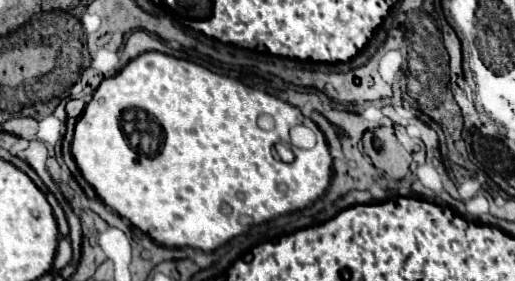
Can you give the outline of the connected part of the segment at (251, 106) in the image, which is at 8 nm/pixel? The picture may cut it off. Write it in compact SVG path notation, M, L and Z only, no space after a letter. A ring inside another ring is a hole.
M149 51L145 55L139 55L137 59L133 59L123 71L119 71L115 77L105 79L91 103L85 107L81 119L75 125L75 137L73 137L73 145L71 145L71 153L83 173L83 177L95 187L97 195L101 197L101 201L111 207L113 211L117 211L121 217L129 219L135 227L139 227L143 233L147 233L153 241L157 241L159 245L165 247L193 247L193 249L201 249L201 251L215 251L217 247L221 247L223 243L227 243L229 239L245 233L249 227L271 221L275 217L287 215L287 213L295 213L301 211L305 207L309 207L311 203L315 203L317 199L323 197L323 193L327 191L329 183L331 183L331 155L329 155L329 147L325 141L325 135L321 133L321 129L307 117L301 115L301 111L277 97L271 97L263 91L257 91L253 87L245 87L243 83L231 79L231 77L223 77L217 73L211 73L209 69L185 61L185 59L175 59L169 57L165 53L157 53L157 51ZM261 115L271 115L273 119L273 129L265 131L259 127L259 117ZM295 125L305 125L309 129L315 131L317 135L317 145L313 149L299 149L297 147L297 157L293 163L283 163L279 159L273 157L273 145L277 141L289 141L289 129Z

